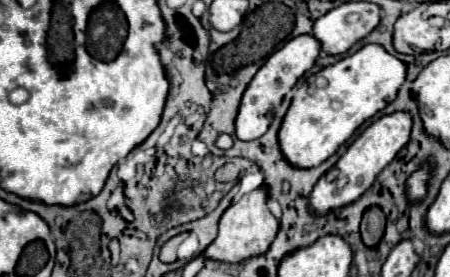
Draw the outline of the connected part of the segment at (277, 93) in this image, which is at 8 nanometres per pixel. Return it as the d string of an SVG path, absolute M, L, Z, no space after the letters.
M299 35L291 41L287 41L279 51L275 51L261 65L261 69L255 73L255 77L251 79L251 83L247 85L247 89L241 97L239 113L235 117L235 135L237 135L237 139L253 141L253 139L259 139L261 135L265 135L265 131L269 129L269 125L273 121L273 113L281 105L283 97L297 83L297 79L303 77L303 73L313 67L319 51L321 51L321 47L319 47L317 39L313 39L311 35Z

